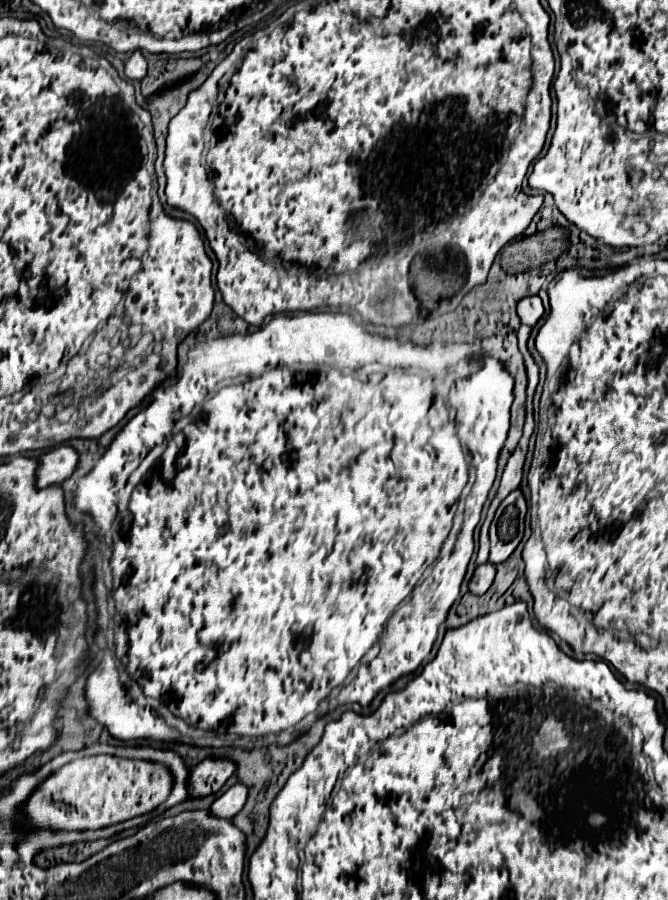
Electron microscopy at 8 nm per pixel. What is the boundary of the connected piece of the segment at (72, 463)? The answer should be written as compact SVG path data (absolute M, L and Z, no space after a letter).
M60 445L40 457L40 473L38 473L38 487L44 489L52 483L62 483L68 479L78 467L80 455L70 445Z

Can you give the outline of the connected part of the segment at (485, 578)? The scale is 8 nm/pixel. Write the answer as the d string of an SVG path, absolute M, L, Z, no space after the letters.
M492 563L478 565L476 571L474 571L474 575L472 575L472 579L470 579L470 583L468 583L470 593L474 593L474 595L486 593L488 587L492 585L492 581L494 581L494 575L496 575L496 569L494 569Z

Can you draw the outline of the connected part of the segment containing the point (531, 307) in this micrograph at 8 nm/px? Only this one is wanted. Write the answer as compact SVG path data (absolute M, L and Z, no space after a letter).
M538 295L534 297L524 297L520 303L518 303L518 317L524 325L530 325L534 327L536 321L544 315L544 305L542 305L542 299Z

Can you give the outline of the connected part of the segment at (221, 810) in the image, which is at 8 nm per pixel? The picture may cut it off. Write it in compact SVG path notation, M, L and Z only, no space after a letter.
M236 783L234 787L230 787L224 795L220 795L220 797L212 803L210 811L212 811L214 815L218 815L218 817L234 817L234 815L244 807L246 797L248 797L246 785Z

